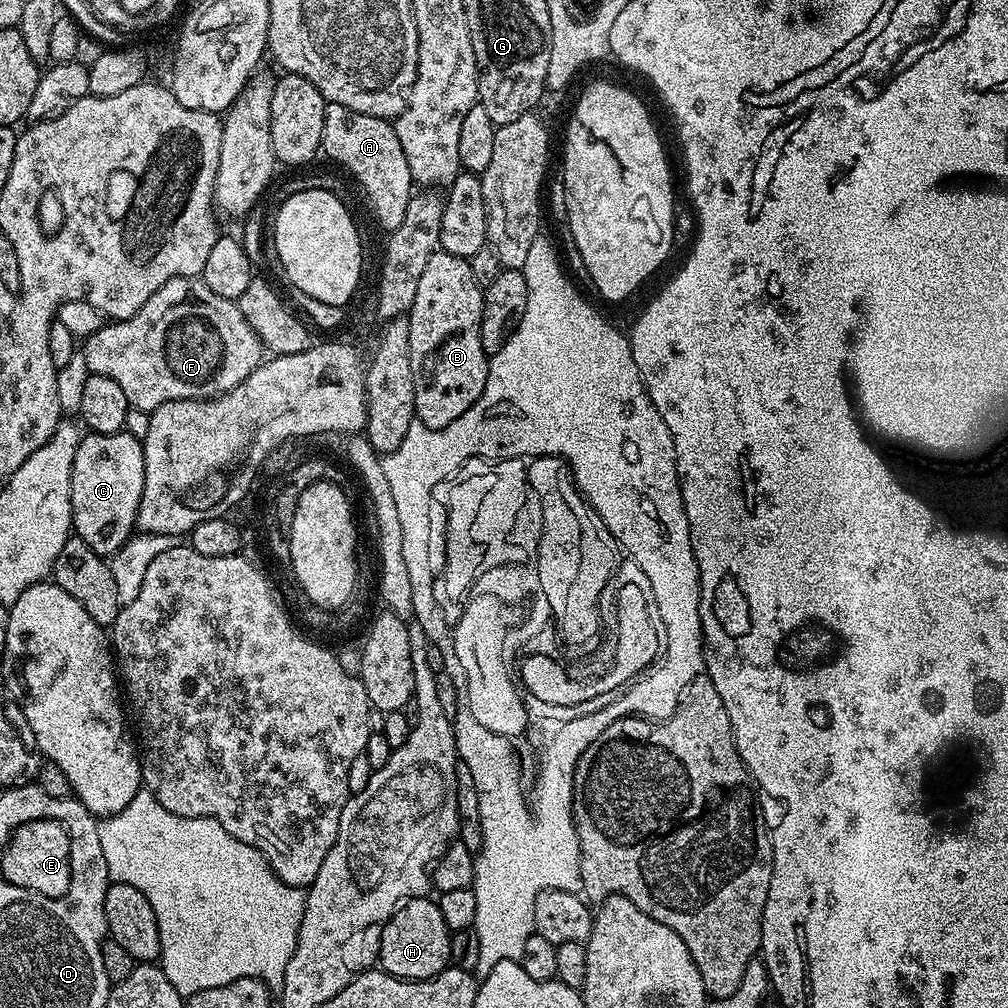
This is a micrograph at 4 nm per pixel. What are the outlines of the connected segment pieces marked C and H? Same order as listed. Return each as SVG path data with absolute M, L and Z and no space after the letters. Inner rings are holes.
M128 431L112 434L88 432L81 439L72 467L72 527L90 550L105 558L112 555L133 535L138 502L144 485L144 446Z
M435 899L406 900L384 923L380 935L379 967L399 980L429 980L449 967L451 941L442 910Z

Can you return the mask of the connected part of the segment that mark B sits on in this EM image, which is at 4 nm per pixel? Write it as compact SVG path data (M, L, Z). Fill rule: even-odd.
M443 250L432 252L430 262L426 262L426 270L422 270L422 278L418 278L418 290L414 293L412 307L406 313L410 330L410 370L414 374L416 420L426 428L445 428L454 422L454 418L462 418L462 414L466 414L466 410L478 402L482 386L486 386L490 356L484 351L480 337L483 305L484 289L474 278L474 270L470 270L467 259Z

